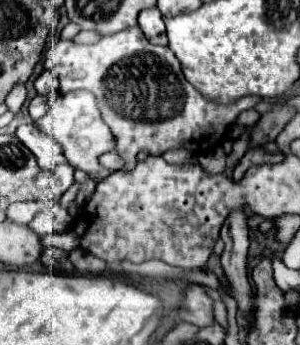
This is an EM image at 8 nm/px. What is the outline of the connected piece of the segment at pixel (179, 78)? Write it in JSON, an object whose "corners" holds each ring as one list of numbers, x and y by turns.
{"corners":[[127,27,119,33,105,35,93,45,57,41,47,53,45,67,59,77,63,93,75,87,89,89,97,95,103,121,109,125,111,133,115,133,117,153,127,161,125,169,135,165,135,155,141,149,147,149,151,155,163,155,167,149,177,147,203,153,219,143,219,137,223,137,241,111,261,101,257,95,241,97,231,105,205,99,185,79,173,51,149,43,139,27]]}

